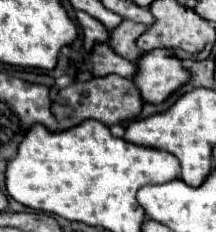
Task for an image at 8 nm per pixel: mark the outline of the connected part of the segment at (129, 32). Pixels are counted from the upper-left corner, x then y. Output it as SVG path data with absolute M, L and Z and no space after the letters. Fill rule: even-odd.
M124 20L122 24L118 24L114 30L110 30L110 38L108 44L112 50L116 50L116 54L120 54L126 60L136 60L142 52L138 50L136 54L136 38L146 30L144 24L136 24L130 20Z

